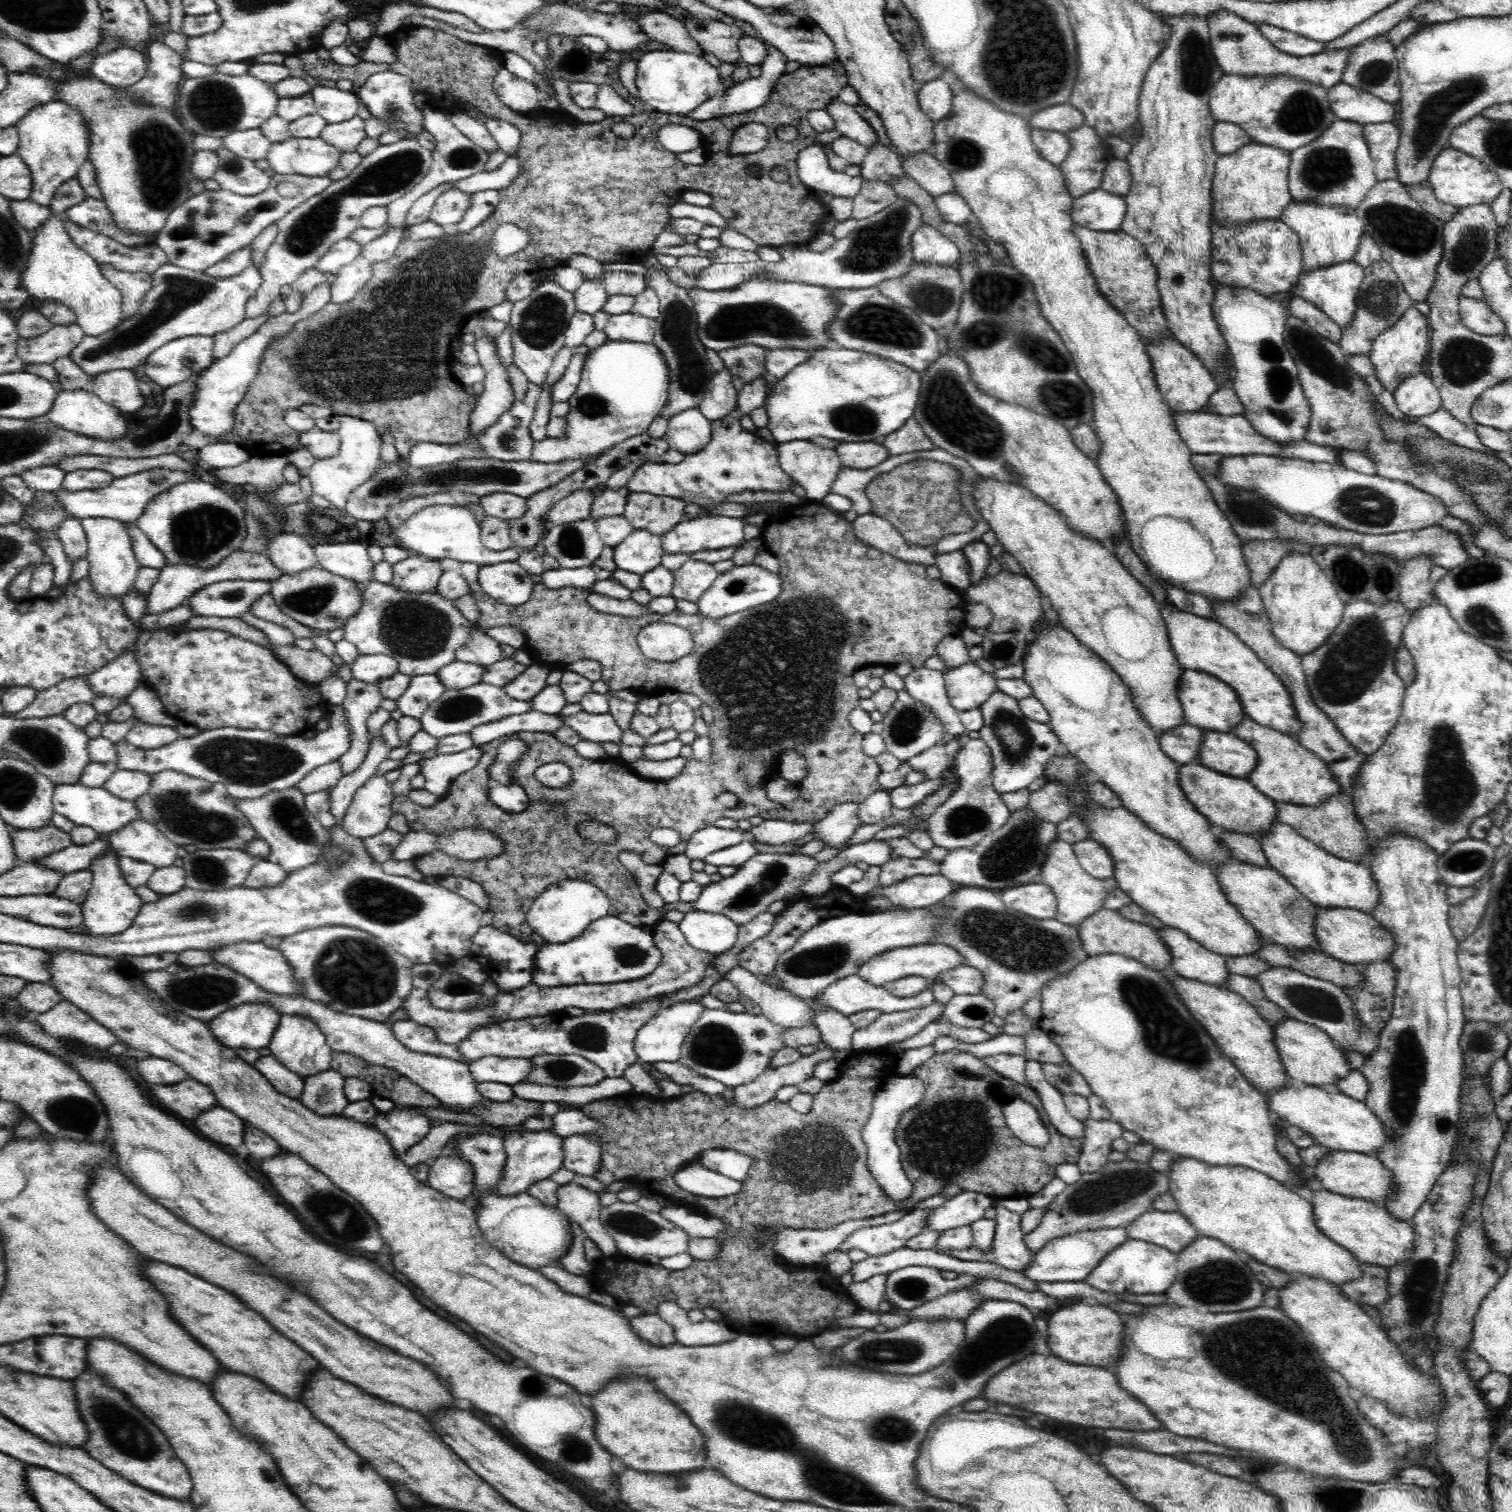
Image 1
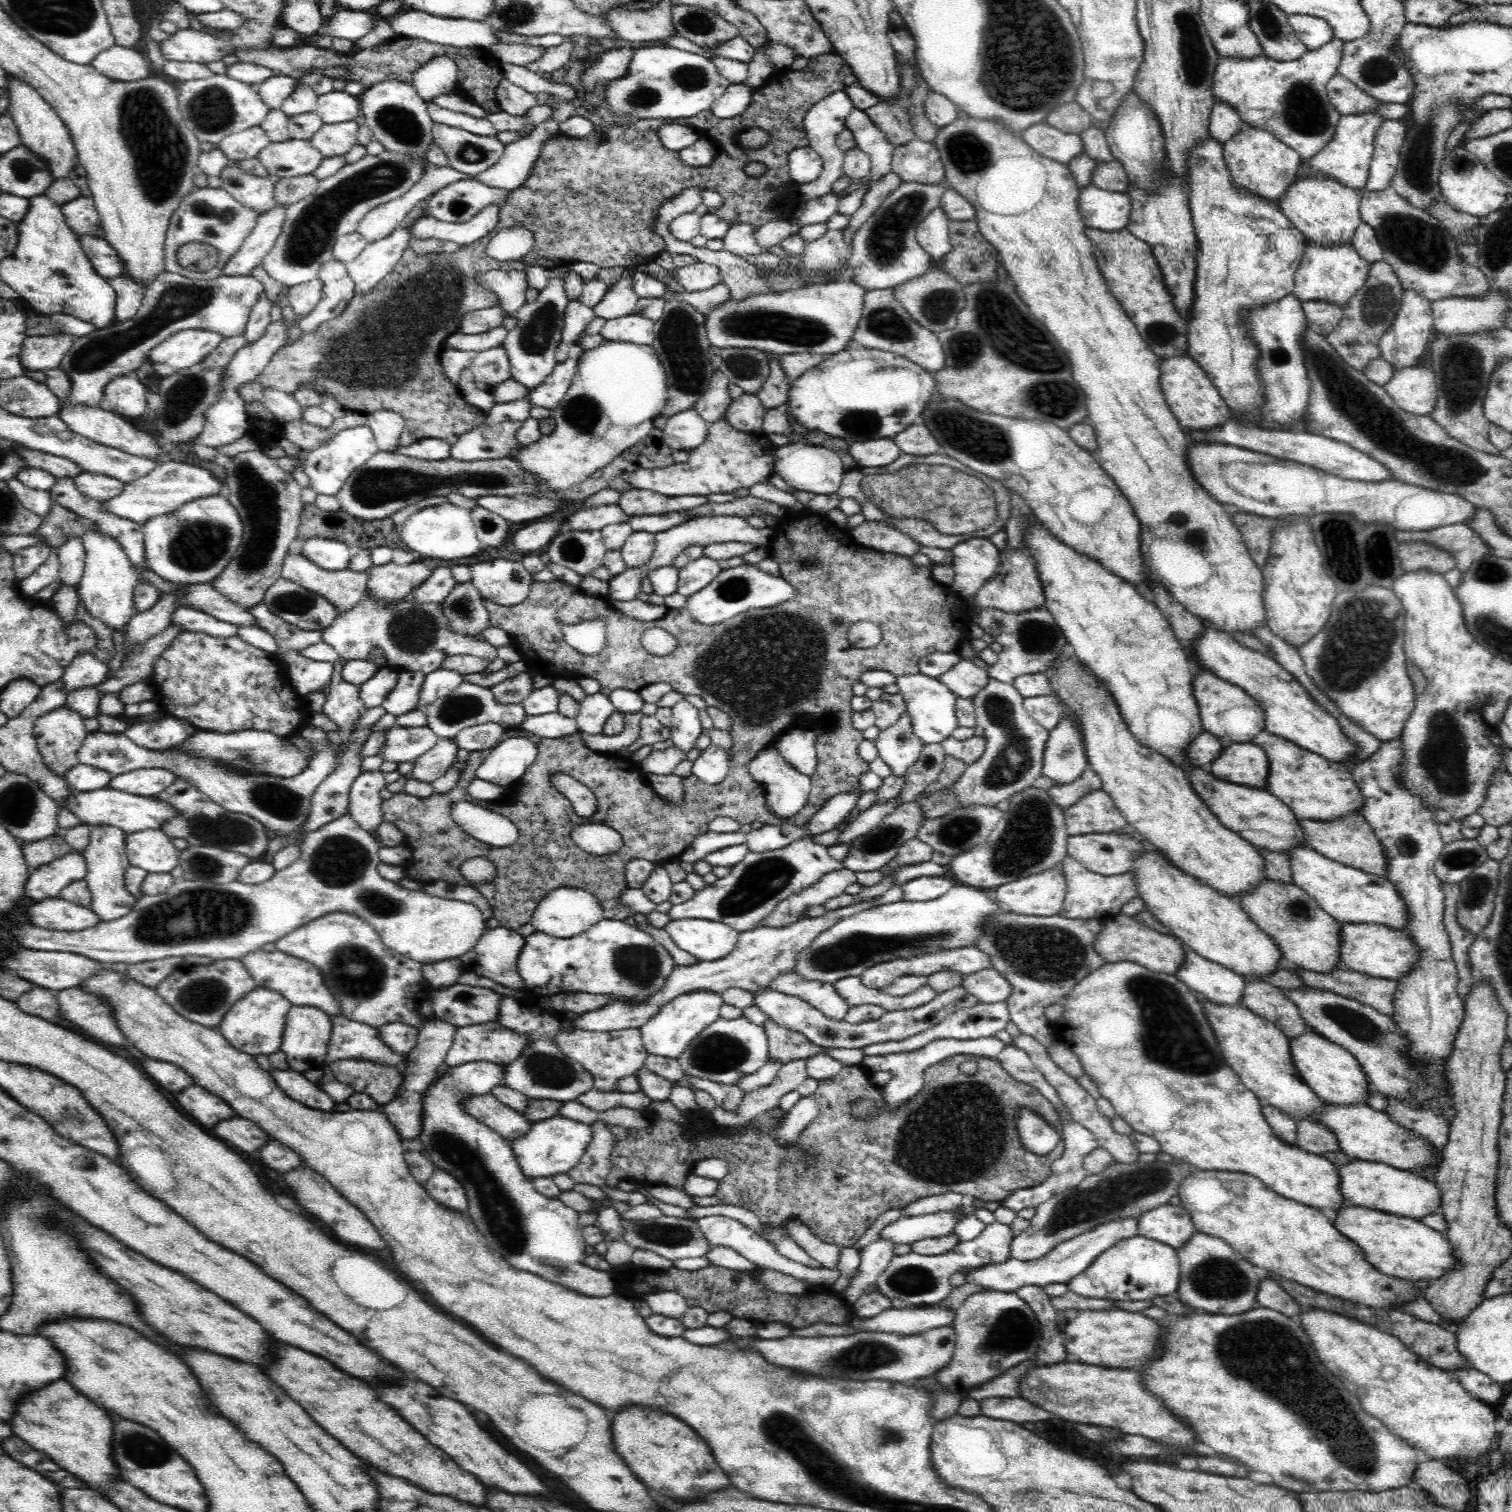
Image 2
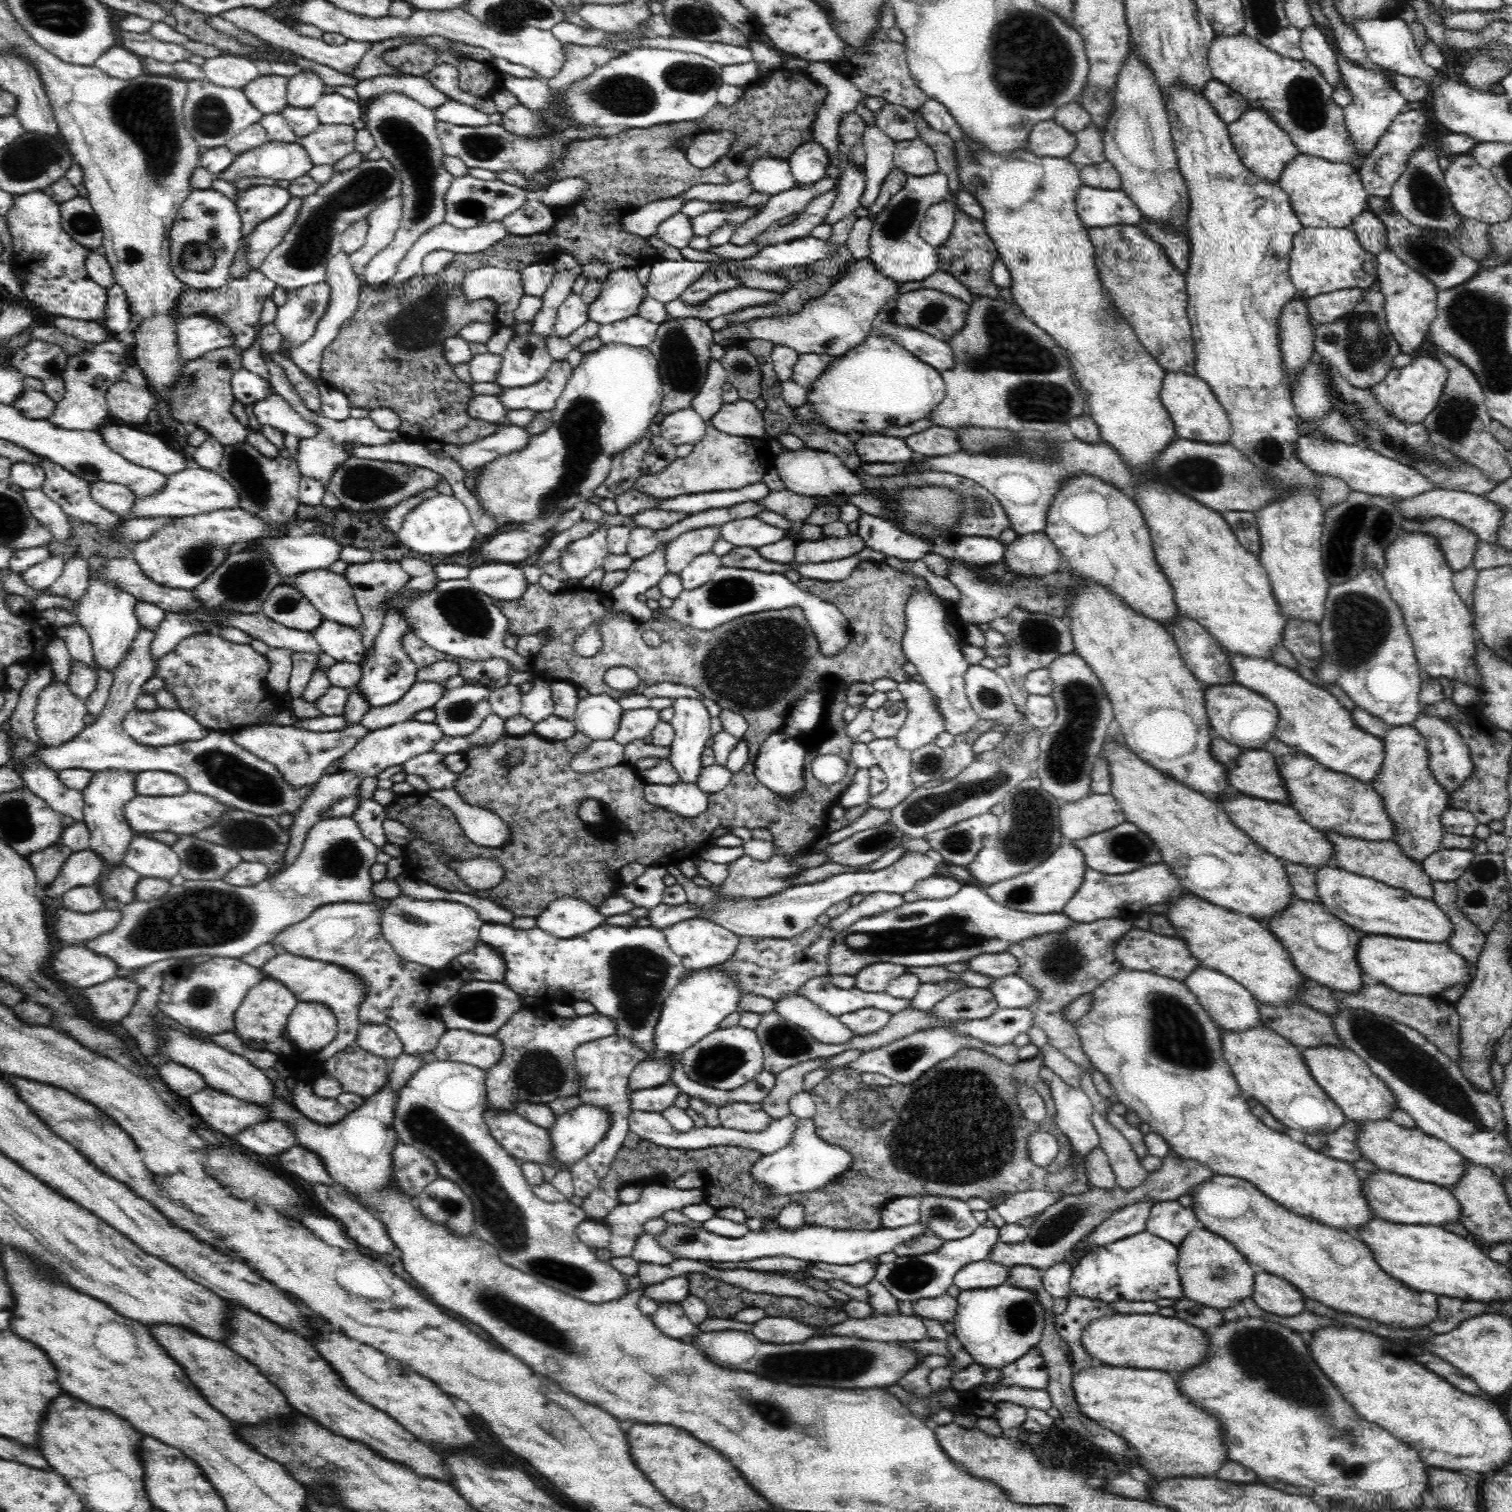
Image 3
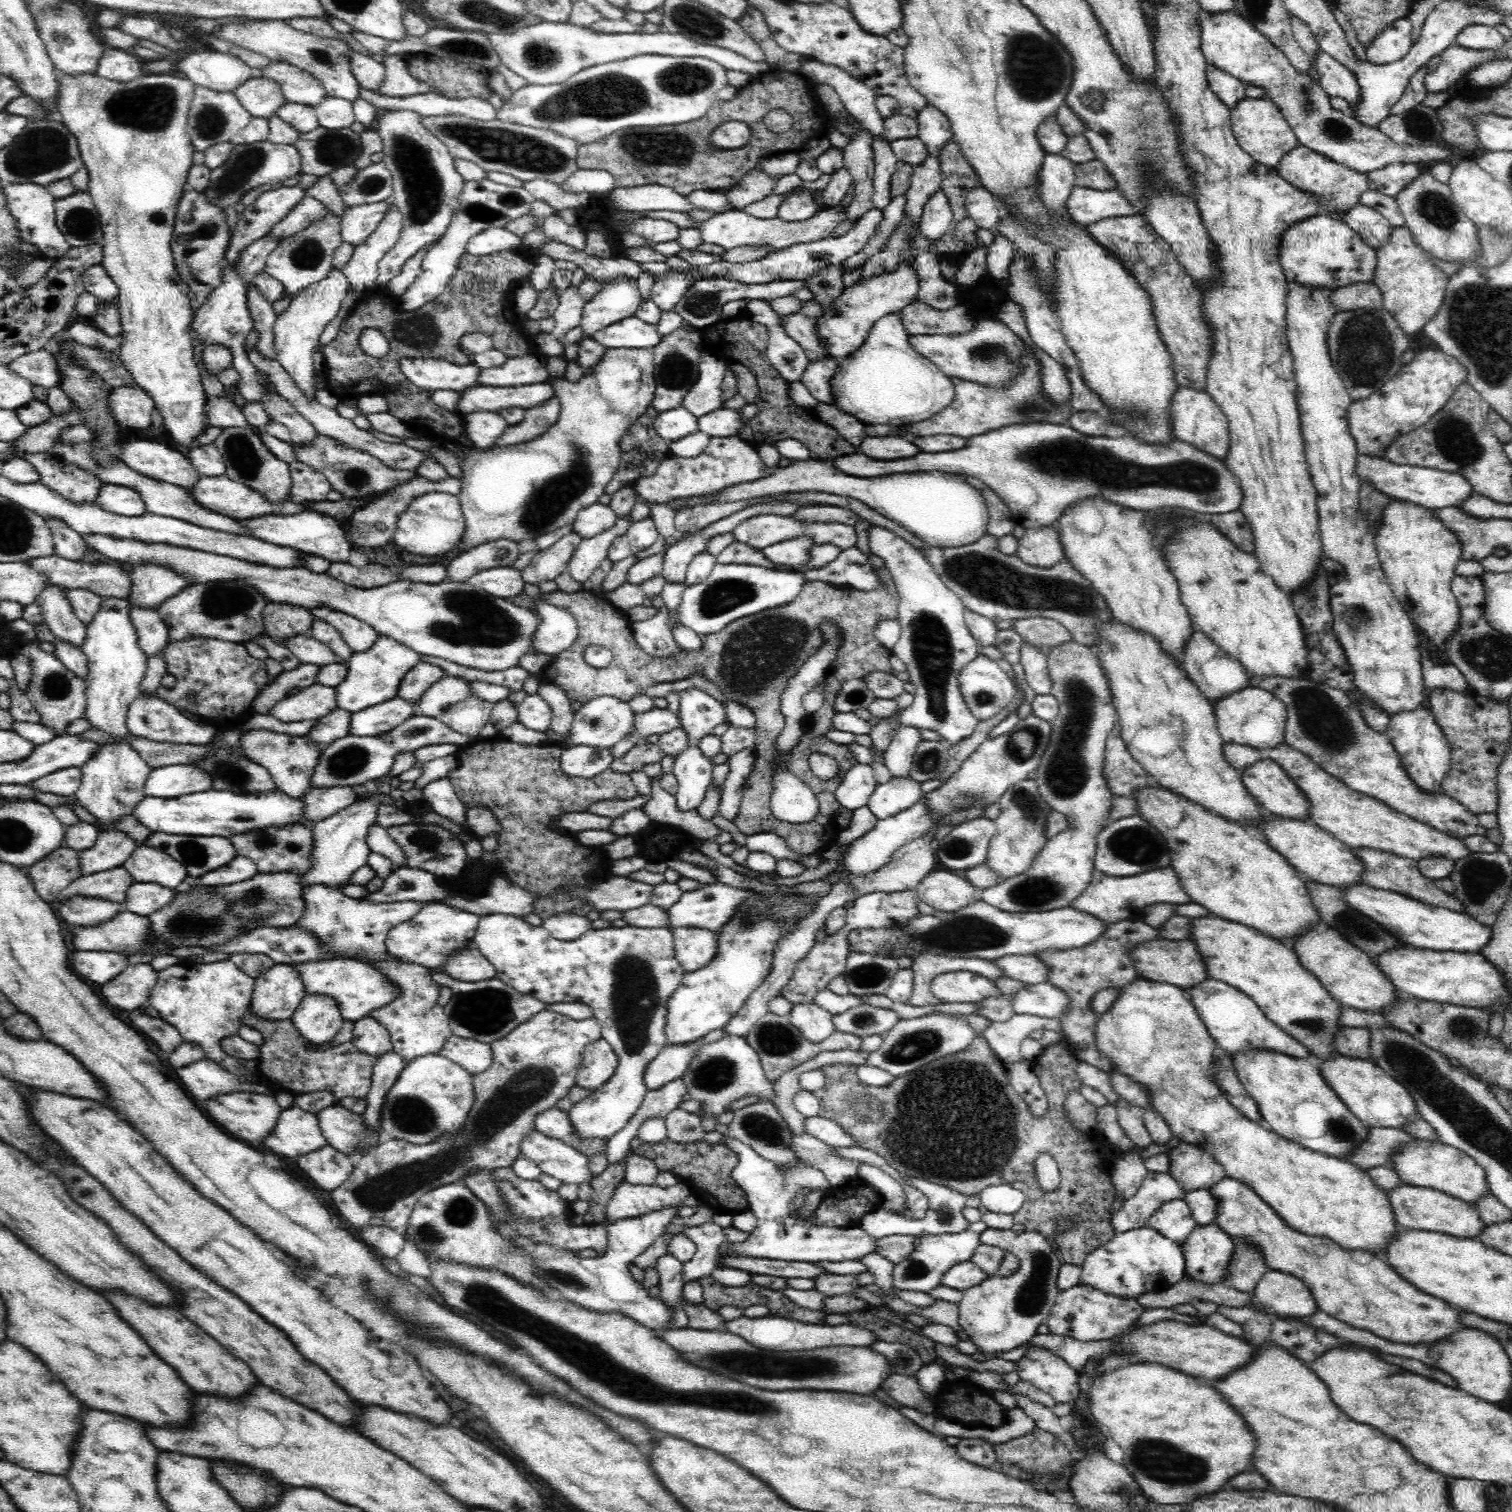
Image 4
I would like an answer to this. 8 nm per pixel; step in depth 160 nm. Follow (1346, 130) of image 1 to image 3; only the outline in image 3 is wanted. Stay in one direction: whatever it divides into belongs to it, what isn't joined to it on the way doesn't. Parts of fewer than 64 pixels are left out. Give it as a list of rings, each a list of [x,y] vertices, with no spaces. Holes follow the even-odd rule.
[[[1316,22],[1314,27],[1320,29],[1322,35],[1326,36],[1327,40],[1332,39],[1334,43],[1332,48],[1334,48],[1334,54],[1339,64],[1339,71],[1345,86],[1352,95],[1350,104],[1343,108],[1345,121],[1355,148],[1359,152],[1368,154],[1370,150],[1378,145],[1379,139],[1386,132],[1386,128],[1392,124],[1392,120],[1402,112],[1402,106],[1407,103],[1407,100],[1400,94],[1400,91],[1395,87],[1395,82],[1393,82],[1398,74],[1393,71],[1392,74],[1387,74],[1388,70],[1386,72],[1383,72],[1383,70],[1370,70],[1363,64],[1350,60],[1339,48],[1338,41],[1334,38],[1334,31],[1330,26],[1322,26]],[[1329,34],[1331,34],[1331,37],[1328,37]]]

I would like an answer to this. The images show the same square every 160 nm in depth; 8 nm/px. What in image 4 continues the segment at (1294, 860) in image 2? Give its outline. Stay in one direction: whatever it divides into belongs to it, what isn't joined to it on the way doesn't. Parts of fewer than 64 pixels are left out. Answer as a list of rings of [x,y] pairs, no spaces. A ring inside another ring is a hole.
[[[1354,886],[1344,891],[1346,904],[1375,920],[1380,926],[1390,931],[1402,942],[1412,945],[1415,949],[1432,952],[1468,952],[1482,954],[1492,936],[1492,927],[1476,922],[1464,912],[1454,912],[1447,908],[1435,907],[1410,897],[1401,896],[1396,892],[1385,892],[1364,886]]]

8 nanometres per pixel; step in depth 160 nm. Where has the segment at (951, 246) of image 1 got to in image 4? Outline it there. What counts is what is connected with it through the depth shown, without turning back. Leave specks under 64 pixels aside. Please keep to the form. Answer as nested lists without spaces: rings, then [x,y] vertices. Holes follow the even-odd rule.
[[[940,189],[928,196],[924,208],[922,208],[921,222],[919,224],[920,234],[924,235],[929,245],[938,240],[948,230],[953,219],[946,193]]]

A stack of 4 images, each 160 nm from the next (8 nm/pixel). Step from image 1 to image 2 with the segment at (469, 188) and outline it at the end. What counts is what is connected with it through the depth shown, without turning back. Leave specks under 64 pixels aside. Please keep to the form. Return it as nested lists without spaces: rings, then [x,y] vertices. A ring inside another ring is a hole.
[[[545,120],[522,140],[506,145],[502,158],[488,170],[479,172],[475,179],[492,188],[516,190],[528,178],[530,164],[539,156],[544,143],[560,134],[556,121]]]

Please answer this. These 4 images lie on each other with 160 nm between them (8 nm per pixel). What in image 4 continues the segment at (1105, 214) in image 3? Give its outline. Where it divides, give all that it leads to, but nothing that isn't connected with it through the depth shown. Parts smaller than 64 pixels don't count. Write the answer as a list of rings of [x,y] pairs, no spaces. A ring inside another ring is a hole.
[[[1074,185],[1066,198],[1066,208],[1075,222],[1089,224],[1114,216],[1132,216],[1134,207],[1116,190],[1094,190]]]

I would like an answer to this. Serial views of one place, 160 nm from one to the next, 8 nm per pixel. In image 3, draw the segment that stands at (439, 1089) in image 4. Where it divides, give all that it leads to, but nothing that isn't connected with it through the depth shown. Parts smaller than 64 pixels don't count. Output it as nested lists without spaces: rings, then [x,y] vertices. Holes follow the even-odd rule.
[[[431,1057],[428,1061],[425,1061],[412,1076],[410,1080],[404,1084],[404,1088],[400,1090],[397,1094],[397,1102],[394,1104],[394,1116],[392,1116],[392,1128],[396,1133],[397,1138],[404,1144],[409,1144],[410,1146],[420,1149],[426,1156],[430,1157],[436,1165],[437,1171],[440,1177],[447,1178],[455,1182],[462,1190],[468,1195],[468,1198],[473,1204],[474,1219],[474,1235],[476,1238],[492,1245],[496,1248],[496,1252],[500,1257],[502,1262],[507,1265],[518,1268],[526,1274],[530,1274],[536,1280],[548,1285],[560,1292],[564,1292],[573,1298],[578,1300],[588,1301],[589,1304],[606,1304],[607,1302],[612,1302],[614,1300],[620,1300],[624,1296],[628,1296],[629,1286],[627,1283],[626,1275],[617,1271],[608,1261],[598,1260],[596,1255],[590,1251],[590,1247],[586,1246],[584,1243],[580,1242],[580,1239],[576,1237],[574,1233],[574,1228],[585,1220],[585,1212],[581,1207],[576,1207],[570,1201],[564,1200],[557,1203],[546,1203],[538,1198],[530,1189],[530,1185],[524,1179],[522,1175],[522,1169],[520,1169],[520,1161],[514,1159],[510,1153],[507,1153],[499,1144],[498,1141],[490,1134],[489,1126],[485,1123],[483,1119],[483,1111],[485,1110],[485,1105],[487,1103],[487,1093],[484,1086],[484,1071],[480,1070],[470,1064],[455,1063],[446,1060],[438,1060]],[[653,1182],[652,1184],[643,1185],[639,1189],[641,1195],[637,1203],[618,1204],[610,1210],[610,1214],[605,1217],[605,1223],[610,1229],[610,1242],[607,1247],[611,1252],[611,1256],[614,1258],[624,1258],[624,1256],[630,1256],[632,1254],[637,1240],[643,1234],[647,1233],[644,1225],[649,1220],[663,1218],[663,1214],[671,1210],[680,1211],[685,1206],[705,1202],[705,1194],[702,1188],[680,1190],[670,1185],[658,1185],[656,1182]]]

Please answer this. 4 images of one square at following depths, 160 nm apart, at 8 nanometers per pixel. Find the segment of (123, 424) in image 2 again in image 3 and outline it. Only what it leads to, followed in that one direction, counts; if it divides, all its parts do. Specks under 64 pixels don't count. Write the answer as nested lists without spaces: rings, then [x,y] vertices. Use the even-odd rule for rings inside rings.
[[[107,425],[100,428],[99,433],[103,436],[106,444],[114,451],[123,456],[124,459],[132,461],[132,464],[140,467],[155,470],[164,477],[174,476],[178,472],[184,472],[186,467],[191,466],[191,459],[188,454],[181,454],[170,447],[162,438],[152,436],[152,432],[146,430],[136,430],[132,426],[125,425]]]

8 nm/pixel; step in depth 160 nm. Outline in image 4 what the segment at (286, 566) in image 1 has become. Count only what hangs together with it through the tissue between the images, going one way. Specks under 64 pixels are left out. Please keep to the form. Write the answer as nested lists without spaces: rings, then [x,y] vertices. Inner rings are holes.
[[[320,607],[312,610],[312,614],[314,618],[324,620],[333,628],[336,628],[348,647],[352,649],[352,653],[370,650],[370,647],[374,646],[376,639],[379,637],[372,626],[342,612]]]

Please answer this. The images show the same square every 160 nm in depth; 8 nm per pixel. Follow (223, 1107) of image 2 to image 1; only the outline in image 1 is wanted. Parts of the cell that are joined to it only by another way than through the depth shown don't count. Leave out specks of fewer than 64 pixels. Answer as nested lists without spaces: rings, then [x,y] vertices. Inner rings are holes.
[[[184,1080],[176,1086],[152,1086],[152,1096],[162,1106],[180,1114],[182,1118],[188,1118],[188,1121],[196,1120],[218,1105],[209,1088],[196,1080]]]

